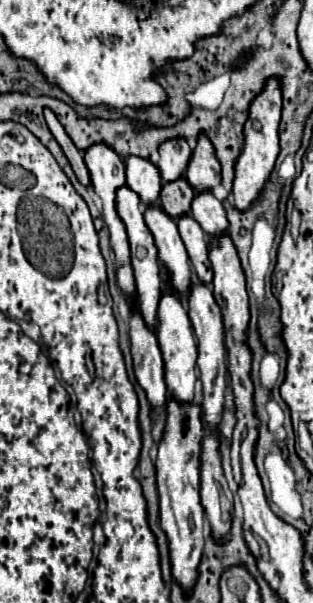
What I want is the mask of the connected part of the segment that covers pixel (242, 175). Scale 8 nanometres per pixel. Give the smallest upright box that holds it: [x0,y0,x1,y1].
[232,78,282,212]

